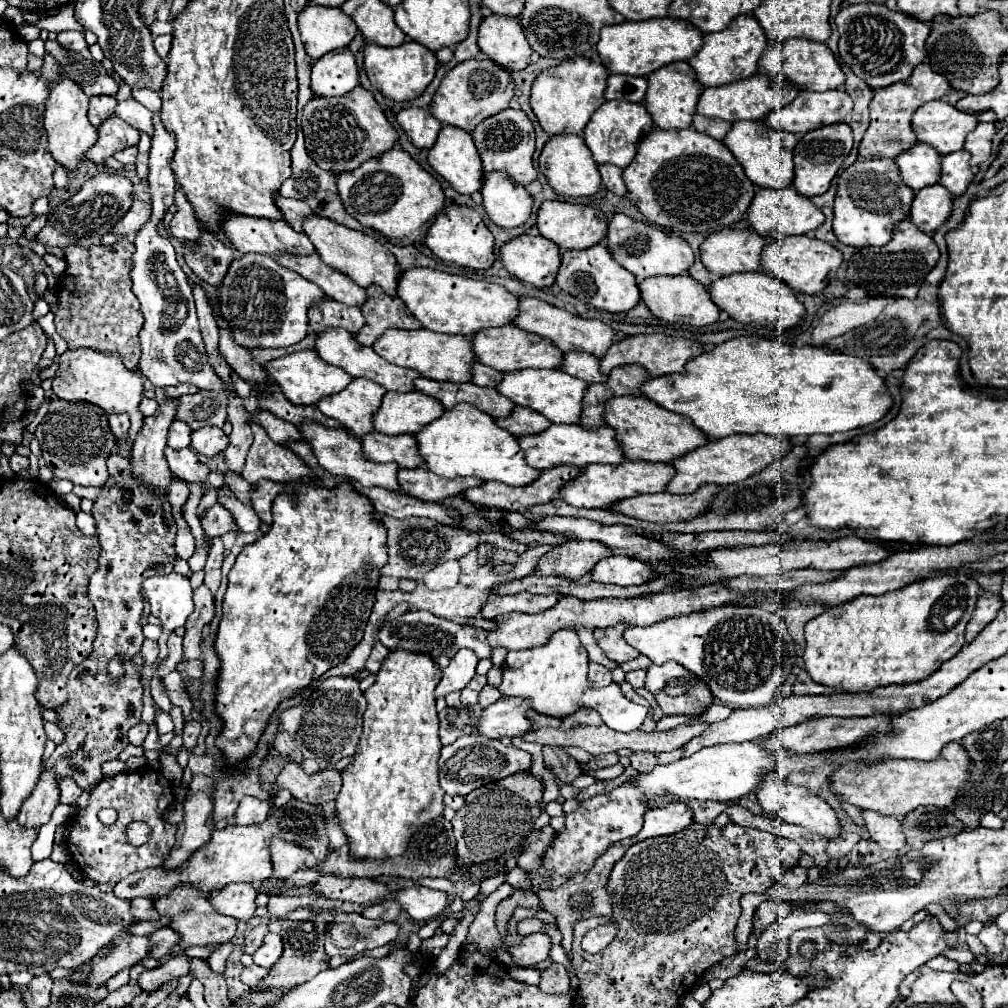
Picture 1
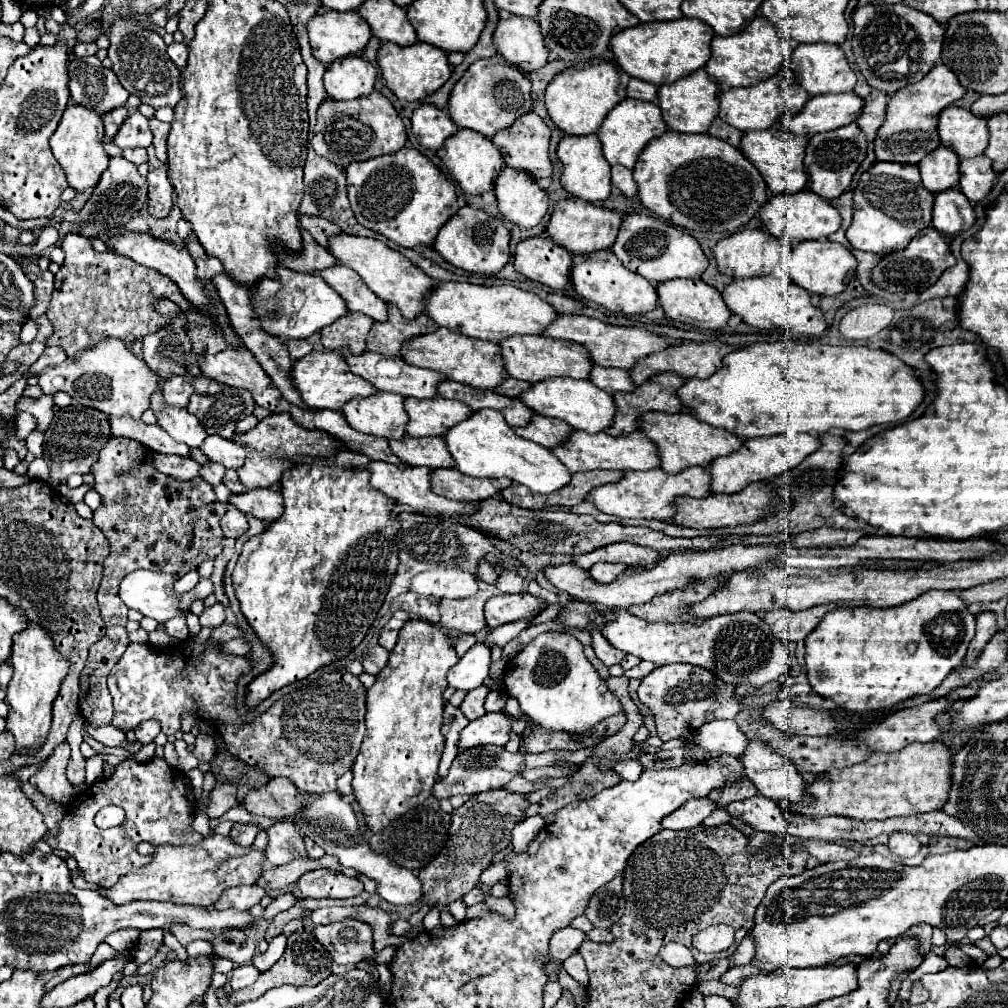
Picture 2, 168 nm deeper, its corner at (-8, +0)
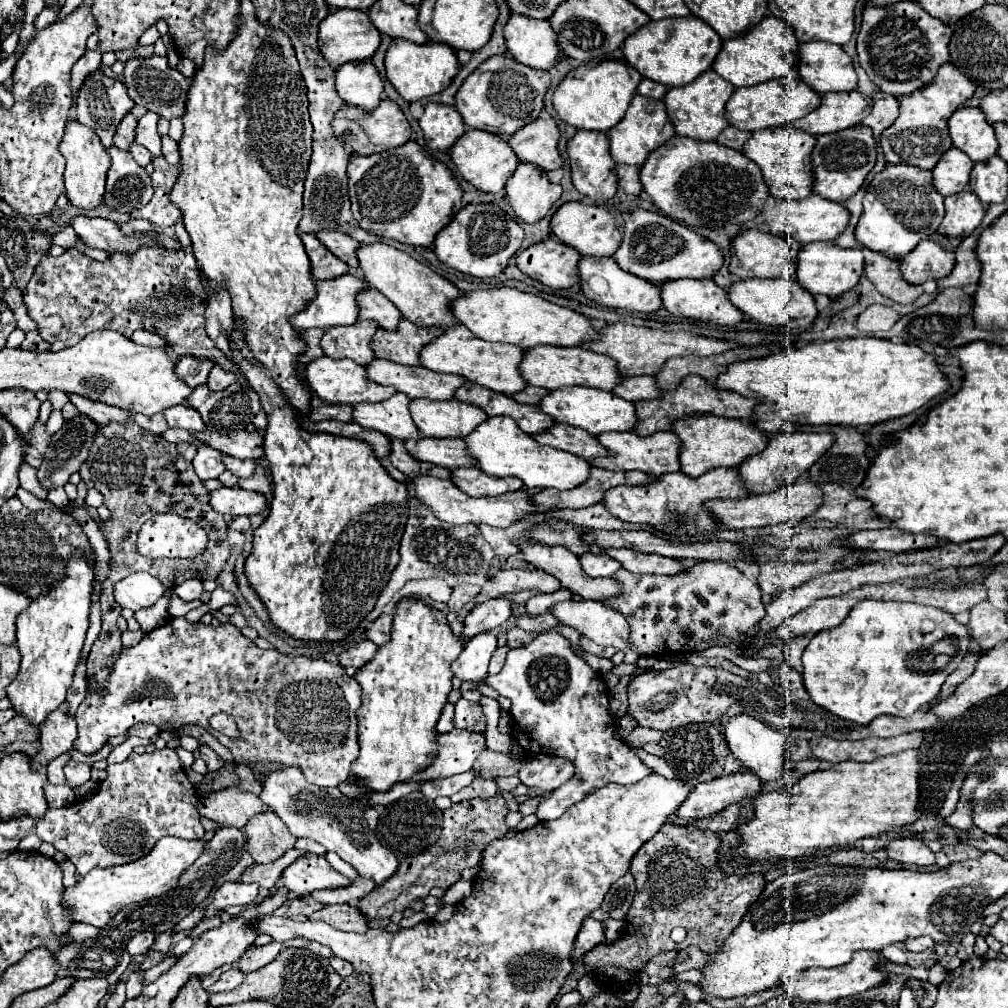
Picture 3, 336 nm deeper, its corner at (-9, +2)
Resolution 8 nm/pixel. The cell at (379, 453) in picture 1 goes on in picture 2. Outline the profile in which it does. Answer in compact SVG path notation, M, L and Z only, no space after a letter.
M404 436L402 440L390 440L390 450L410 466L428 466L434 470L452 468L452 456L448 454L442 436Z

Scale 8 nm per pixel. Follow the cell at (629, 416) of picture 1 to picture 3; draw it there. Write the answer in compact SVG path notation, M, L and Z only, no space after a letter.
M691 416L691 418L683 418L679 422L673 424L673 430L679 434L681 442L683 442L683 448L681 448L681 472L691 476L691 478L697 478L713 468L737 468L741 462L745 462L745 458L753 456L753 454L759 454L765 450L767 442L769 442L769 436L759 430L753 422L745 422L745 420L733 420L733 418L715 418L715 416Z

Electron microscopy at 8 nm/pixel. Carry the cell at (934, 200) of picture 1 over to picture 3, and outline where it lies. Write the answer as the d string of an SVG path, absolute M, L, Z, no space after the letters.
M969 190L947 196L945 210L947 214L937 232L949 238L965 238L973 234L973 230L981 226L981 220L985 216L983 202Z

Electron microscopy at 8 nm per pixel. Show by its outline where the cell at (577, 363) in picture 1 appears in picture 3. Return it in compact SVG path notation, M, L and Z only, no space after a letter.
M639 376L639 378L623 378L623 382L613 390L613 394L629 402L639 402L659 398L661 390L657 388L655 376Z

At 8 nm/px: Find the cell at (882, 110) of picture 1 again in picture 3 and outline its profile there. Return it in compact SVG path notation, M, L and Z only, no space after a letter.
M943 64L931 84L919 88L907 98L901 98L899 118L881 134L881 148L889 164L911 164L923 170L933 170L941 156L953 146L947 120L949 116L975 94L975 84L961 74L953 64Z

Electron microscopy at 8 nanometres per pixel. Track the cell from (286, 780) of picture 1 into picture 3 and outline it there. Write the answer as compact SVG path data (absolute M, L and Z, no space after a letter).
M225 788L211 792L197 802L201 816L219 824L219 828L243 828L245 822L257 812L267 812L257 794L241 792L237 788Z

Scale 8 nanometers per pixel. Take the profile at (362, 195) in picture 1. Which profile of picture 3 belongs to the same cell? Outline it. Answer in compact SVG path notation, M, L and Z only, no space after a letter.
M407 142L399 148L385 150L379 154L371 156L355 156L347 168L349 174L349 198L351 198L351 212L359 226L367 232L373 232L377 236L393 238L403 244L411 246L431 246L437 232L445 228L453 216L455 216L455 202L459 202L461 208L461 198L463 190L459 182L455 180L453 172L439 160L425 156L421 146L417 142Z

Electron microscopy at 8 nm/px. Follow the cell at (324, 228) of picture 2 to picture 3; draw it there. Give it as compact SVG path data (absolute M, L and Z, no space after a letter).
M325 230L319 232L317 238L339 258L343 260L349 268L359 268L359 260L357 260L357 248L361 244L357 244L357 240L353 240L351 236L339 232L339 230Z

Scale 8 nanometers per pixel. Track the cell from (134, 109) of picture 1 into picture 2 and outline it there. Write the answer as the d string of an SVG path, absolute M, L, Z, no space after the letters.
M150 118L150 128L154 134L154 148L156 148L156 156L160 162L166 162L166 138L170 132L170 124L168 122L160 122L156 118Z

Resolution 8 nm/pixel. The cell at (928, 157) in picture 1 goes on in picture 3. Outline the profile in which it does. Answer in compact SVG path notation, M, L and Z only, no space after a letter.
M951 148L939 160L937 168L933 168L933 184L937 192L941 192L943 196L957 194L965 190L965 186L969 184L971 170L973 170L973 160L965 152Z

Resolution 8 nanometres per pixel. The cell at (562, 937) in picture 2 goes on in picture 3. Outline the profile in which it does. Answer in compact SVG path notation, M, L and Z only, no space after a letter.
M585 918L581 932L577 934L577 946L573 950L573 958L581 958L591 948L595 948L603 942L605 942L605 924L599 920L593 920L593 918Z

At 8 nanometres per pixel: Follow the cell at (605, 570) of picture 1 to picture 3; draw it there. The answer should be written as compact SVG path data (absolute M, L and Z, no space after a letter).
M583 552L579 554L579 562L585 570L585 574L599 578L599 576L613 576L613 572L617 572L621 568L621 564L617 560L613 560L607 552Z

